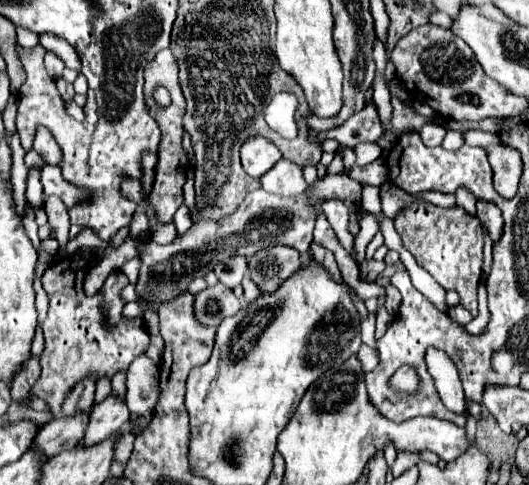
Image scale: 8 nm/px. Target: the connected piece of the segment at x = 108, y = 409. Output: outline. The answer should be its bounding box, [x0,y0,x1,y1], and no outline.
[83,396,129,446]

